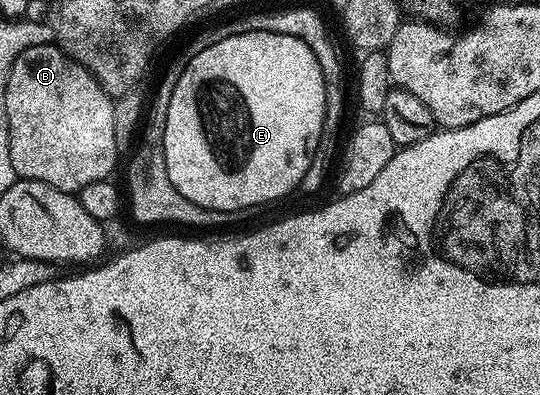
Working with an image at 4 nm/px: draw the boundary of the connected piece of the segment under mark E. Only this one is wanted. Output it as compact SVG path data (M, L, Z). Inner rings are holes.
M243 31L237 35L228 35L222 41L214 41L214 45L209 47L200 47L197 52L188 64L183 64L178 85L174 85L174 93L170 97L170 109L166 113L164 156L166 173L170 173L174 187L192 203L217 213L240 211L243 207L256 207L259 203L272 203L290 194L295 187L299 188L304 182L306 169L310 169L316 155L326 117L326 83L310 45L294 35L283 35L278 31Z

